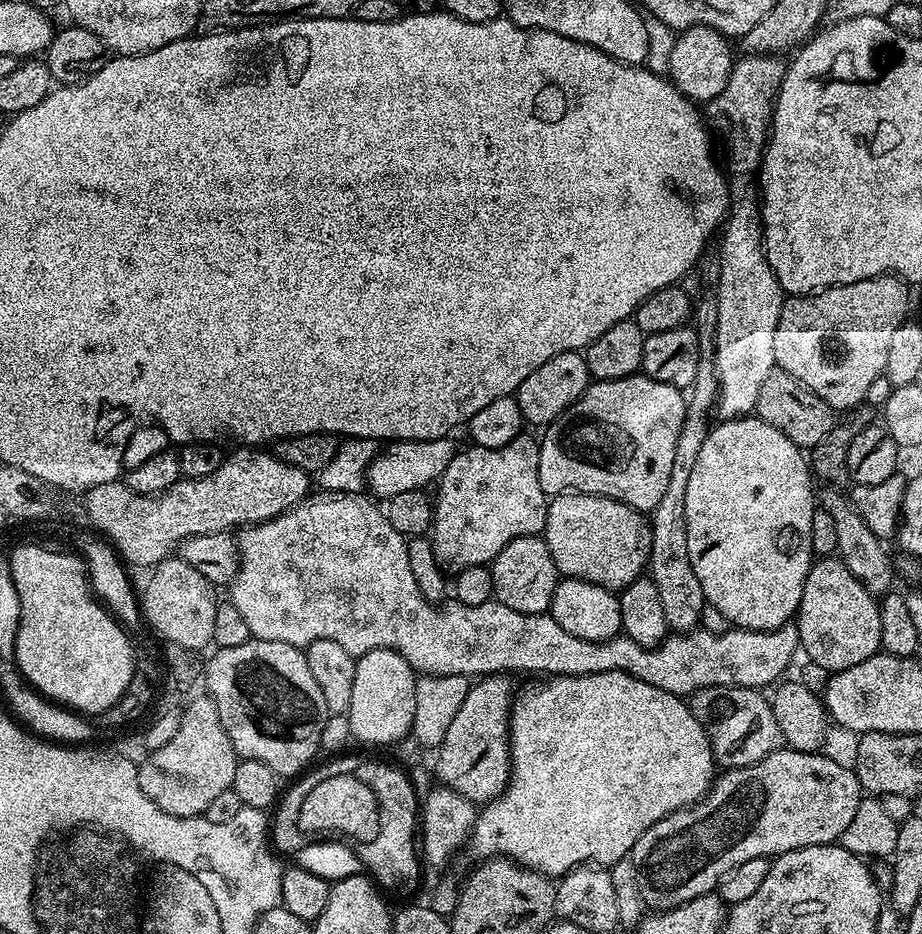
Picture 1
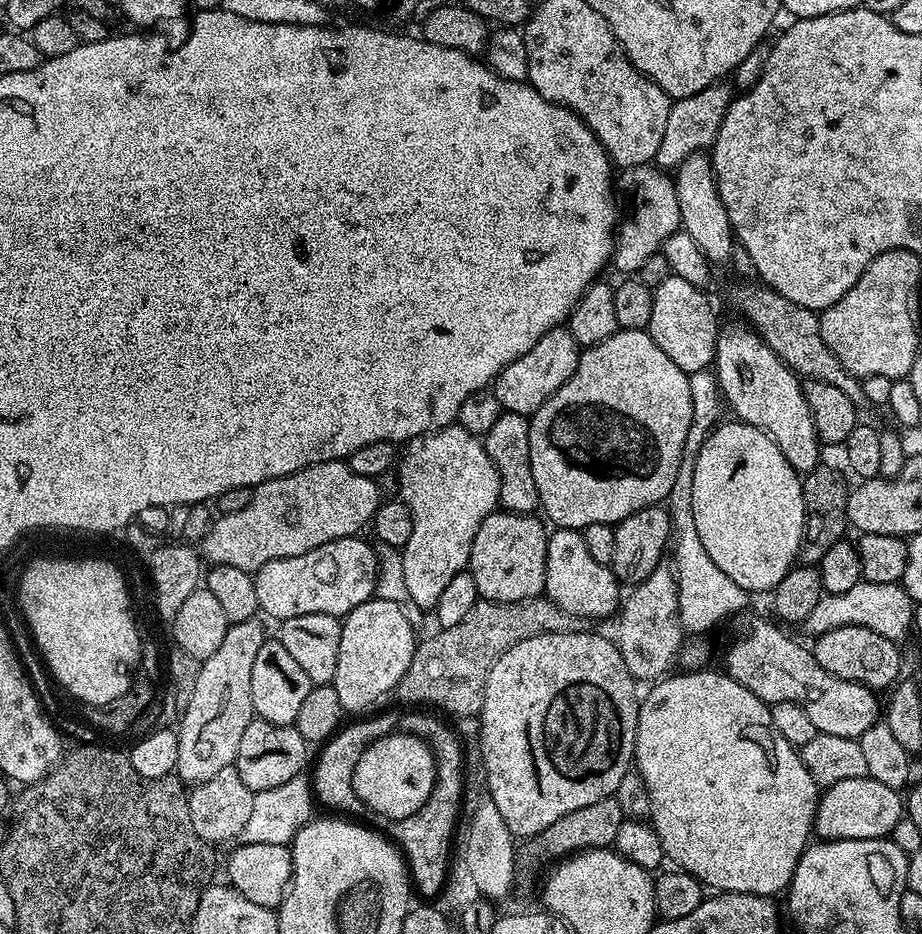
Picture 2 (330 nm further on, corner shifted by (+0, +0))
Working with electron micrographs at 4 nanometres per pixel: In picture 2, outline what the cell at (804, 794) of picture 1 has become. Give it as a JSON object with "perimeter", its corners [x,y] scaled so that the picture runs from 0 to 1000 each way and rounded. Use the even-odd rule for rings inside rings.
{"perimeter":[[[941,830],[918,833],[893,845],[889,861],[885,865],[883,891],[890,900],[958,899],[966,896],[970,884],[974,884],[982,874],[983,861],[975,847],[950,837]]]}

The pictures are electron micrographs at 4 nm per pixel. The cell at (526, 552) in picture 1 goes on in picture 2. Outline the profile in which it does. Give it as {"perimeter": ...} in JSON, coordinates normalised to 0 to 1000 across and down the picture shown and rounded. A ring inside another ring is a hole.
{"perimeter":[[[539,546],[528,552],[523,563],[518,563],[518,572],[514,572],[514,585],[510,585],[507,611],[512,613],[514,627],[518,627],[522,640],[536,645],[566,645],[589,635],[592,623],[592,585],[597,573],[589,560],[591,558],[581,550]]]}

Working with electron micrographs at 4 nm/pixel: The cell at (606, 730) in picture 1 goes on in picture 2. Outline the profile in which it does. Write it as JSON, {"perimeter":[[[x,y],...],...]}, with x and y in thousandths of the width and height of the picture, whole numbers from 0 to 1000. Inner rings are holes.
{"perimeter":[[[742,717],[736,721],[739,724],[721,723],[704,736],[707,738],[703,742],[697,742],[692,764],[688,822],[701,837],[701,846],[705,852],[705,881],[718,901],[721,918],[726,922],[730,921],[733,924],[730,926],[734,930],[746,934],[754,942],[758,942],[765,952],[842,961],[845,960],[845,955],[847,958],[859,945],[859,937],[866,927],[868,916],[879,903],[892,844],[883,837],[883,833],[879,833],[879,824],[874,824],[867,804],[857,794],[852,794],[852,790],[848,790],[844,782],[839,782],[836,757],[818,743],[813,743],[813,739],[805,734],[805,730],[792,726],[789,719],[768,718]]]}

